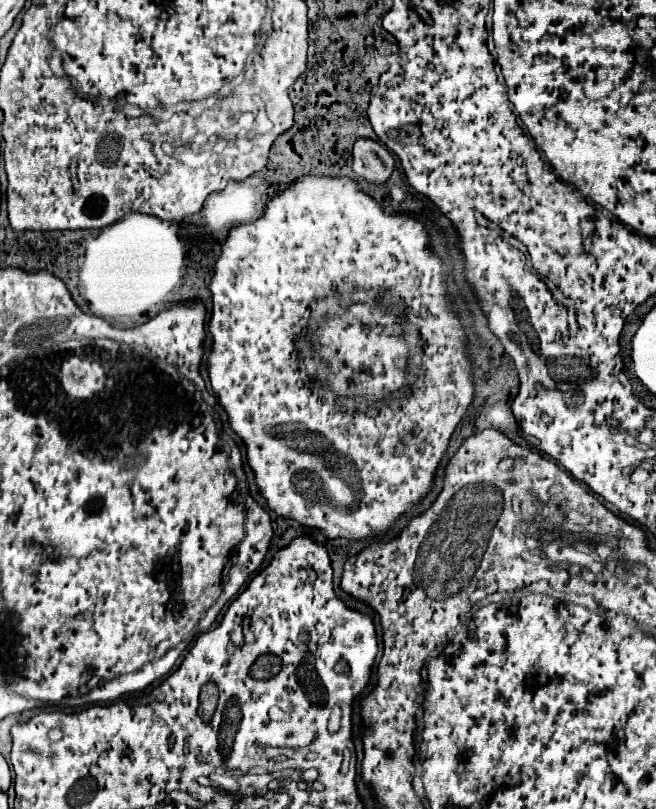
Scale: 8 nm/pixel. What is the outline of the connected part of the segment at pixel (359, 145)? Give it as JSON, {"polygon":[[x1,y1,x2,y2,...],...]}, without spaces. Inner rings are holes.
{"polygon":[[359,138,353,146,353,172,371,184,383,184,393,172,395,160,389,150,375,142]]}

